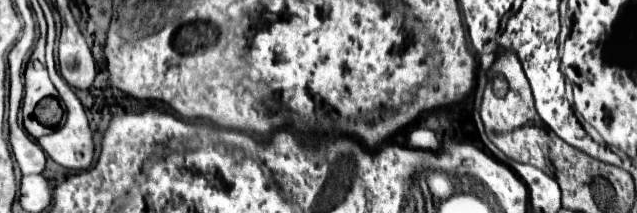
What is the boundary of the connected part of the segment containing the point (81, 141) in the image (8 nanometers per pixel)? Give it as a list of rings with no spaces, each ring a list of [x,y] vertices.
[[[49,53],[47,55],[47,69],[49,69],[49,75],[51,75],[51,81],[53,85],[57,87],[59,91],[59,99],[65,103],[67,107],[67,121],[61,129],[53,131],[51,135],[45,135],[45,137],[39,137],[39,145],[41,149],[59,165],[67,167],[67,169],[77,169],[77,171],[83,171],[91,165],[93,161],[93,137],[91,137],[91,129],[89,129],[89,123],[87,123],[87,117],[85,117],[85,109],[81,105],[81,101],[77,99],[77,95],[73,93],[73,89],[67,85],[67,81],[55,71],[55,63],[53,63],[53,55]]]

